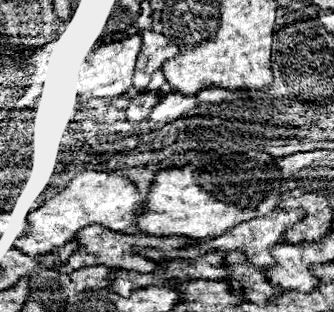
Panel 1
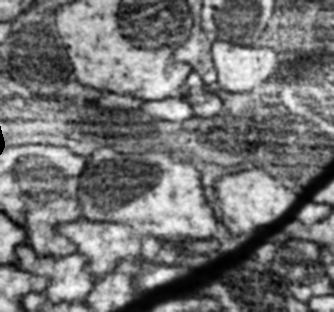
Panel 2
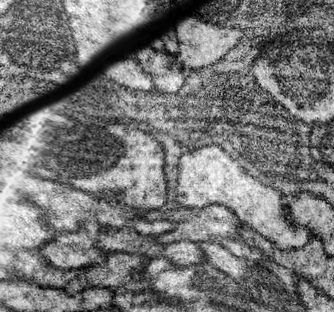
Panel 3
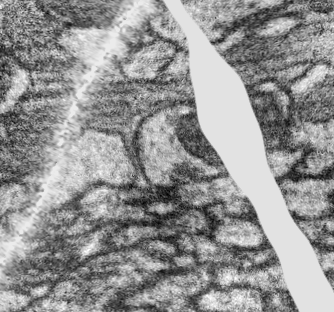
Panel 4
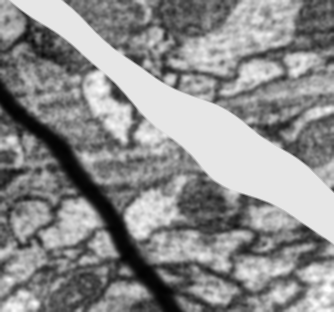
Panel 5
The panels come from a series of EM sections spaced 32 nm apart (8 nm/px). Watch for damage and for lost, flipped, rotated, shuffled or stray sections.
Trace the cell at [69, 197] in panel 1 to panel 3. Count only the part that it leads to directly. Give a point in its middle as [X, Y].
[206, 176]

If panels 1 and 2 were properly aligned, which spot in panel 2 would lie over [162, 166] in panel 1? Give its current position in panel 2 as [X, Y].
[186, 161]

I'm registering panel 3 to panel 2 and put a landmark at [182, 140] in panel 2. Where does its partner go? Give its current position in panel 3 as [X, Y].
[149, 114]

